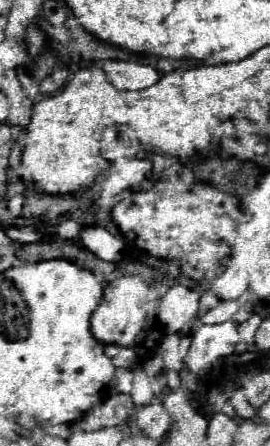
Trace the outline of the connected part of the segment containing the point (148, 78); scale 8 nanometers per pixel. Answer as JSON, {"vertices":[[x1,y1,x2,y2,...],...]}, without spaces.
{"vertices":[[106,59,102,61,104,71,108,73,110,83,118,91,128,91,128,89,146,89,158,81,158,71,146,63,140,61,116,61,116,59]]}

